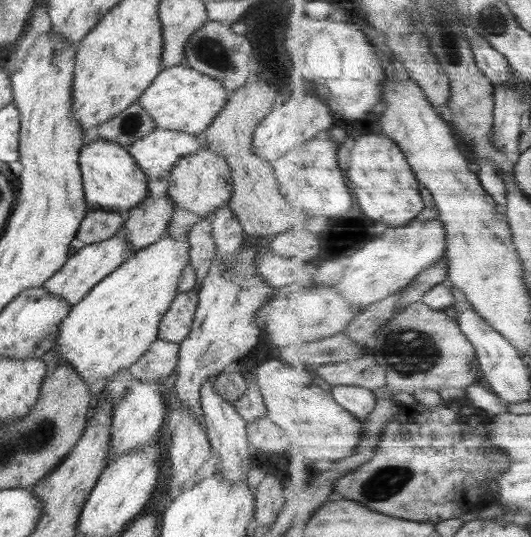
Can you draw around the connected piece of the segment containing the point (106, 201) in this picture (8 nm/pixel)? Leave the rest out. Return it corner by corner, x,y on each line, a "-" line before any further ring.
100,137
84,144
79,152
79,166
82,174
86,203
90,210
120,213
131,210
150,194
149,180
140,166
131,158
126,147

